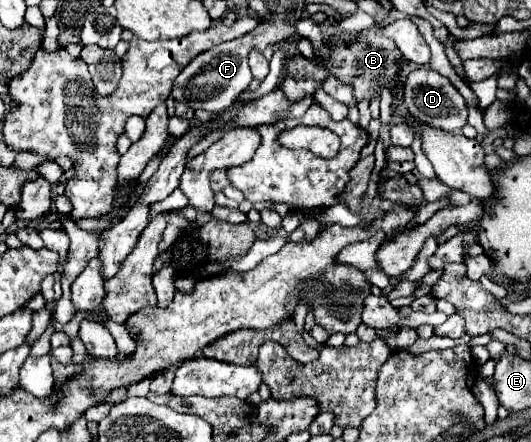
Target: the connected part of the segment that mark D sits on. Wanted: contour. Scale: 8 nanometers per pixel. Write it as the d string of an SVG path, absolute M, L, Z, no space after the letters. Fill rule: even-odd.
M430 67L414 69L408 75L408 79L404 83L404 103L406 103L406 109L408 109L408 113L412 117L416 117L418 121L422 121L422 123L426 123L430 127L448 131L448 133L460 131L468 121L468 107L466 107L464 97L450 83L450 79L446 79L444 75L436 73Z

